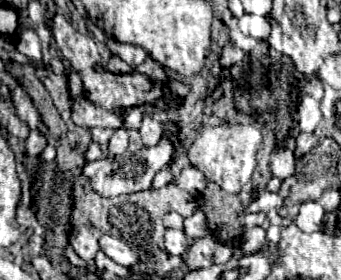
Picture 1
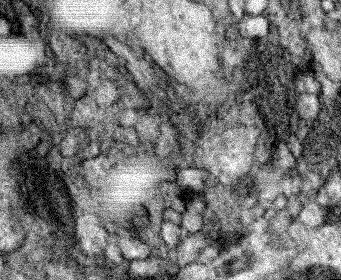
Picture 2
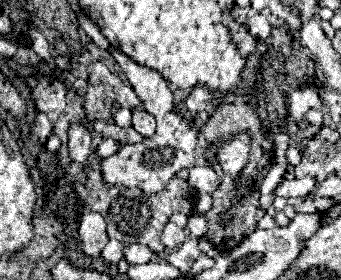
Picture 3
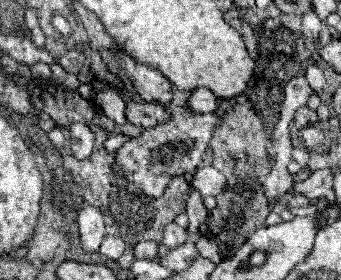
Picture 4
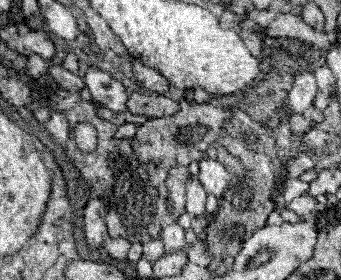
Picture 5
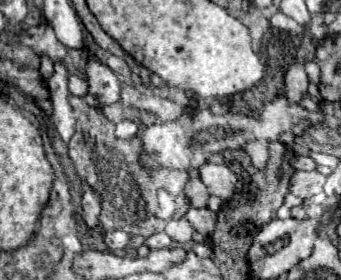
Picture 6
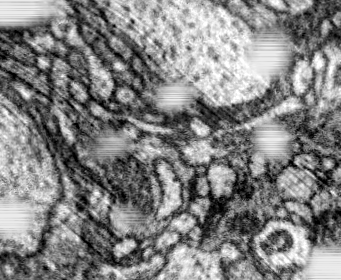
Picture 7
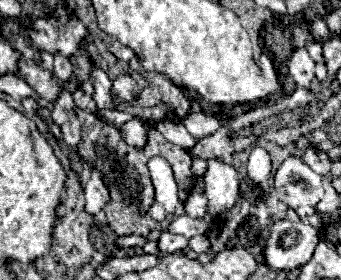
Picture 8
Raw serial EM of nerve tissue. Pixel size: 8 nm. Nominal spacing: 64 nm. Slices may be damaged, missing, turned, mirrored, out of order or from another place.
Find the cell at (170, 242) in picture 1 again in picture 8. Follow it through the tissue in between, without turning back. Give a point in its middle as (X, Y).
(189, 228)

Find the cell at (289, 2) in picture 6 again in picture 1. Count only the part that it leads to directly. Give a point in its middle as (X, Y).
(340, 72)

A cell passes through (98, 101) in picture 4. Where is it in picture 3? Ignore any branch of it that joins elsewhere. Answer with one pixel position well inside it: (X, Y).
(123, 117)

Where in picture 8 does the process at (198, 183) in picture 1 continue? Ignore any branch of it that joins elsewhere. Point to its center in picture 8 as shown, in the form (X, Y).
(222, 179)

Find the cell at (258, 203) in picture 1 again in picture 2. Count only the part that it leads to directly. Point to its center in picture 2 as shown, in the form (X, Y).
(288, 186)

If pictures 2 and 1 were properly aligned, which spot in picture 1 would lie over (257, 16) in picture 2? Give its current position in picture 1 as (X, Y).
(259, 18)

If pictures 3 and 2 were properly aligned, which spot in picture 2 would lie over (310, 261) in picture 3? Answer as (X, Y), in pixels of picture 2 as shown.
(313, 260)

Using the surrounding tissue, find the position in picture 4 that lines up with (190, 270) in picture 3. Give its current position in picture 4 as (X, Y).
(193, 270)

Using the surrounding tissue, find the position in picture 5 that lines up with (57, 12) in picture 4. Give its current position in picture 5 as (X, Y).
(55, 7)

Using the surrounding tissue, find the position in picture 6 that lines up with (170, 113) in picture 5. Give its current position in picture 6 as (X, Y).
(168, 117)

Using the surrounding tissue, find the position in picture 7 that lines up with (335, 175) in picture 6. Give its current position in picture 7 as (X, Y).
(322, 176)

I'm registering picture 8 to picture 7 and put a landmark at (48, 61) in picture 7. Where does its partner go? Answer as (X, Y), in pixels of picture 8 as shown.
(49, 65)

